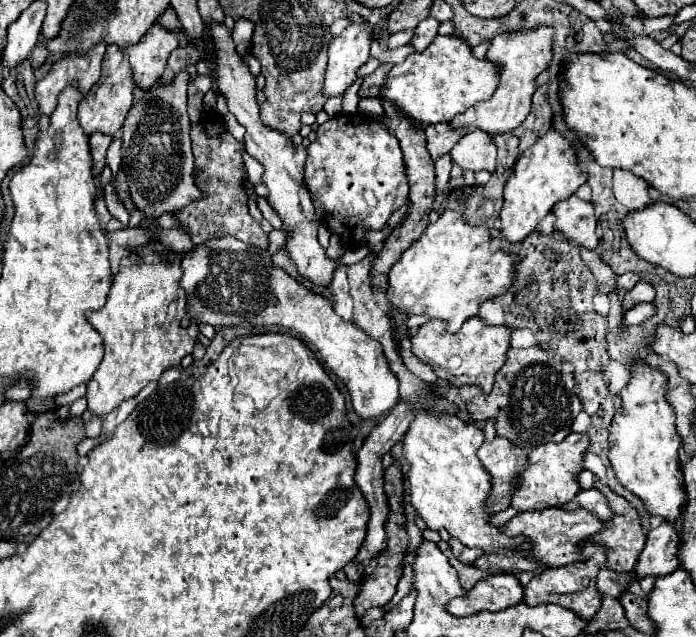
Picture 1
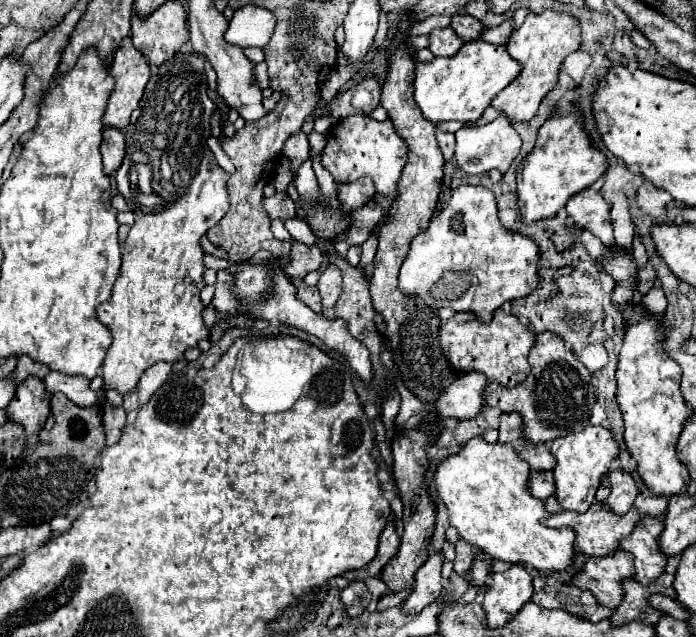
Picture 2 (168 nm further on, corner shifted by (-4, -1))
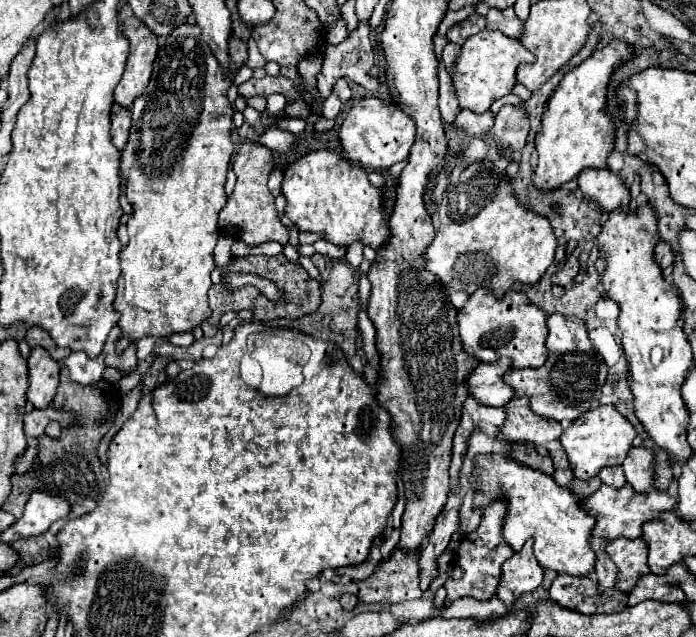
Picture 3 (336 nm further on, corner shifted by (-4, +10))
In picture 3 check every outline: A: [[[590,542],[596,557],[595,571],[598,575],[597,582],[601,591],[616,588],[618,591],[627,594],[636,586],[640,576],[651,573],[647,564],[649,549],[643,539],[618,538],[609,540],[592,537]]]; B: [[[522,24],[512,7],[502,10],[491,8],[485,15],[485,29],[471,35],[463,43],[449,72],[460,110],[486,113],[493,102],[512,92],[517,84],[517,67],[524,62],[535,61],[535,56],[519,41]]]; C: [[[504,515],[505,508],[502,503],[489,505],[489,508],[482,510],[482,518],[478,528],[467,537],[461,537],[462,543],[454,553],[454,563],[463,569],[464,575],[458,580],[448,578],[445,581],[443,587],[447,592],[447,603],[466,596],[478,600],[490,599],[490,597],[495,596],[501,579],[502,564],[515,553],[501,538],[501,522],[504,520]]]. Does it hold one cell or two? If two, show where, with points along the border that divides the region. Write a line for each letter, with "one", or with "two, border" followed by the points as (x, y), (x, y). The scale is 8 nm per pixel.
A: two, border (609, 540), (604, 550), (617, 569), (614, 587)
B: two, border (485, 28), (500, 30), (509, 36), (518, 38)
C: one

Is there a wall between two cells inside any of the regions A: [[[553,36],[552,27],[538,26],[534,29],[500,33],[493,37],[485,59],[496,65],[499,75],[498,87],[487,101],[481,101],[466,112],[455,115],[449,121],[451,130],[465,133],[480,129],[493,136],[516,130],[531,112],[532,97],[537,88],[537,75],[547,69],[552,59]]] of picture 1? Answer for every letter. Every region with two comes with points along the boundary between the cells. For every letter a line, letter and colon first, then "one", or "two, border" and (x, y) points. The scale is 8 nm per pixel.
A: one

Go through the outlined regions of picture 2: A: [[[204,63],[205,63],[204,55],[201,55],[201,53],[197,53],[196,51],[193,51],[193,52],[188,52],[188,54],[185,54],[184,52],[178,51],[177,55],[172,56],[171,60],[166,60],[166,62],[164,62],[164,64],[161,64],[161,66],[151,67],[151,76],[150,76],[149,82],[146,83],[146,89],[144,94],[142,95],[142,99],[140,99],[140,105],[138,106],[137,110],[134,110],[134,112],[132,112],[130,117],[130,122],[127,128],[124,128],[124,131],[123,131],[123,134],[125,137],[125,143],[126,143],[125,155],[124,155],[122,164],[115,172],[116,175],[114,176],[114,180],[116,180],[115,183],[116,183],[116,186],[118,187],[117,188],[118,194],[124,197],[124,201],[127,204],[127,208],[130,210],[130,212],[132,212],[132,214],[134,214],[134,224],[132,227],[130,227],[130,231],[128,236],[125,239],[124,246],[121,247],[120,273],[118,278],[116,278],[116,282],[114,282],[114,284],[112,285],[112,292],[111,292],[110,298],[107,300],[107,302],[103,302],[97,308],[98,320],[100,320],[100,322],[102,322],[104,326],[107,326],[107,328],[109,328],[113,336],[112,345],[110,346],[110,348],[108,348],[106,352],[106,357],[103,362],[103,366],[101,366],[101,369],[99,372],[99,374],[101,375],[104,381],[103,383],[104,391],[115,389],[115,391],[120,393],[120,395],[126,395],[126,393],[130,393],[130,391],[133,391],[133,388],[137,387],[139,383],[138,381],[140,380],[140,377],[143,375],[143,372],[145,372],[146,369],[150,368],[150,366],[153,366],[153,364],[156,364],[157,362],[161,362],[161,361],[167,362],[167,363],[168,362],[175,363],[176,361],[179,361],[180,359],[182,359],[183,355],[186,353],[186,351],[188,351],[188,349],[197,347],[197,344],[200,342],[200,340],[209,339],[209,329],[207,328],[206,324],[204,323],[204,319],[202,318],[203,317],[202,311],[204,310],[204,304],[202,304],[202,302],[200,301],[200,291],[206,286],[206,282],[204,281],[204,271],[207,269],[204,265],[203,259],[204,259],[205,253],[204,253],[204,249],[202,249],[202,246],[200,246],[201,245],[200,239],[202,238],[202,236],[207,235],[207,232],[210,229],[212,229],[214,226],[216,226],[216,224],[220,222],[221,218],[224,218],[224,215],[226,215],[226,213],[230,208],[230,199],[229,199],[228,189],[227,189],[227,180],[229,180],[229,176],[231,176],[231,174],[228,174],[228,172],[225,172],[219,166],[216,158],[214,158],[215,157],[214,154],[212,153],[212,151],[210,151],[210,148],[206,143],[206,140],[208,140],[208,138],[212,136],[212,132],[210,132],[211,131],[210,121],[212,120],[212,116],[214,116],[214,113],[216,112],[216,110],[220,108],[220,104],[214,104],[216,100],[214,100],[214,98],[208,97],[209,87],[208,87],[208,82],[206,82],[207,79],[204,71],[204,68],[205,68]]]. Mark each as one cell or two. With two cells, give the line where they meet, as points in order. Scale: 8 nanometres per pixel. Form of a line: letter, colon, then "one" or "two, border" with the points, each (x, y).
A: one

